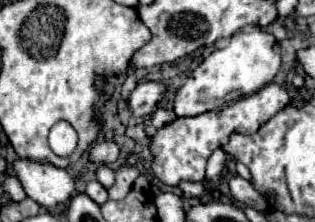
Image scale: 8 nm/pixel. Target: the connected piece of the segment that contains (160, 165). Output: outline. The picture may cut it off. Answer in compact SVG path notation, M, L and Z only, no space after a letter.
M271 82L265 88L261 88L259 92L251 94L247 98L241 98L239 102L235 102L219 112L217 110L205 112L197 118L177 118L175 122L163 126L161 130L157 130L157 134L151 138L151 144L149 144L149 150L153 154L151 170L153 170L155 178L167 186L177 186L181 180L201 182L205 178L205 162L213 150L221 148L233 132L255 134L261 128L261 124L265 124L279 110L283 110L289 104L289 100L291 98L289 98L287 90L283 86Z

